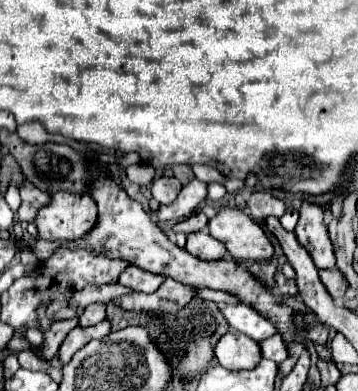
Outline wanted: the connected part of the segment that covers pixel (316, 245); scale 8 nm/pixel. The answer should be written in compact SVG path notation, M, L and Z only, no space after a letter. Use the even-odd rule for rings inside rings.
M303 203L299 215L301 217L295 227L299 243L309 251L317 269L331 269L335 265L335 255L327 223L323 219L323 207L317 203Z

